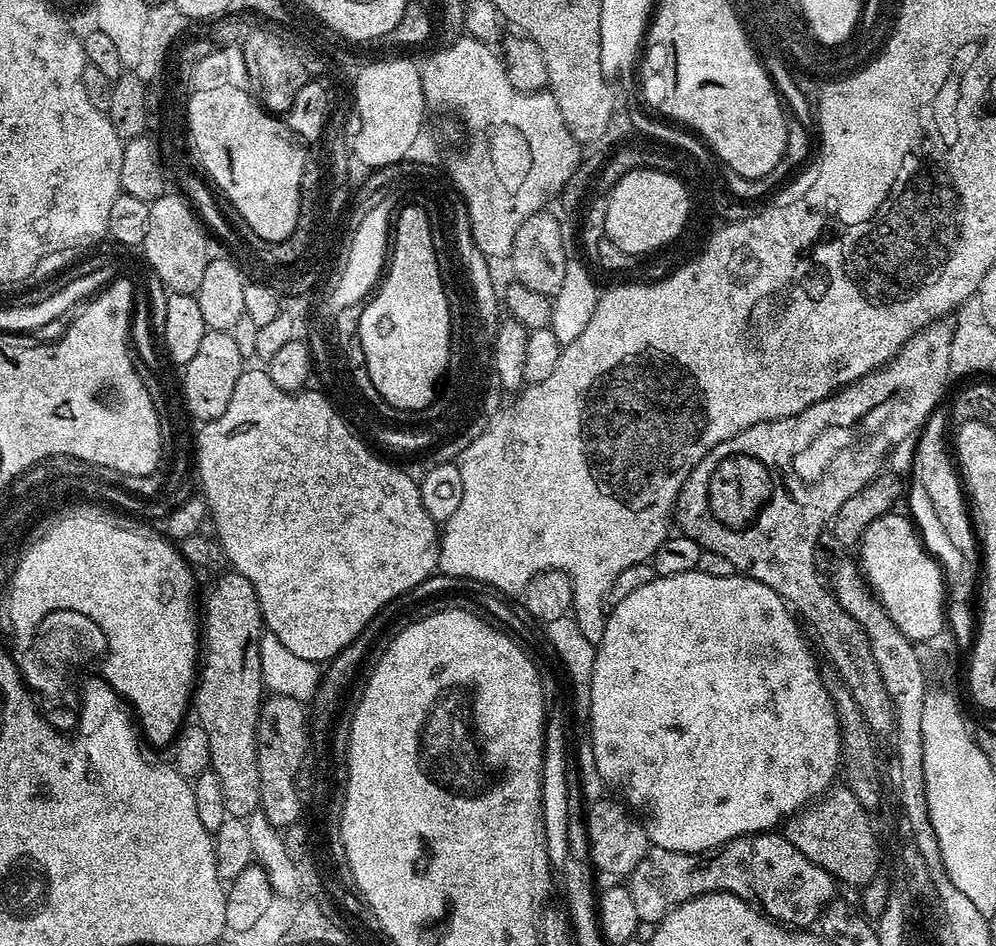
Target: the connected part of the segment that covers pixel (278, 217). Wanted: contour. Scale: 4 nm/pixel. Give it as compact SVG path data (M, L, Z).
M204 92L204 96L194 96L192 99L192 136L194 137L194 147L202 157L200 167L206 173L207 179L212 184L221 184L226 189L224 200L230 205L231 211L241 220L248 223L248 228L253 232L256 240L266 239L272 243L282 243L291 238L292 232L296 228L299 220L300 190L301 181L300 170L296 170L296 144L288 140L288 132L280 132L281 119L265 111L263 107L254 99L254 96L240 96L240 92Z

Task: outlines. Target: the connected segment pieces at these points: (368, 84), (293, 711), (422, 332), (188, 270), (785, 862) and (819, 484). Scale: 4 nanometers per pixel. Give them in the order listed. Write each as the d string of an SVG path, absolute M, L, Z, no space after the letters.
M394 59L389 63L378 63L360 76L359 80L359 107L362 114L362 131L360 140L356 140L356 152L360 152L360 160L368 160L368 164L378 164L382 170L388 170L391 164L407 157L414 144L416 124L426 112L426 101L422 90L420 64L399 66Z
M269 695L261 703L260 717L256 727L256 749L258 750L258 778L260 779L260 809L267 809L268 816L278 824L287 823L296 816L296 795L292 792L291 772L305 763L304 755L310 752L310 716L305 705L289 696Z
M405 203L394 216L394 235L390 240L390 259L383 273L384 292L376 299L376 304L364 312L364 344L366 366L374 389L385 400L387 407L407 414L416 414L416 404L424 404L424 399L432 396L432 372L440 372L440 336L448 345L448 328L440 316L439 283L434 280L432 265L432 244L426 233L428 230L423 215L410 203Z
M168 195L150 205L150 222L142 253L148 259L151 274L161 279L168 292L194 294L198 286L202 286L202 278L206 275L210 259L208 238L209 233L192 204L183 195Z
M772 830L739 836L716 848L695 854L649 847L642 862L638 862L632 875L627 877L626 886L630 890L630 898L634 898L638 918L656 925L664 919L667 912L673 912L682 902L711 892L729 892L755 904L765 916L776 923L797 930L811 929L819 921L826 905L837 895L836 888L838 889L837 881L829 872L810 862L810 858L806 858L806 854L802 854L802 850L798 850L798 846L791 844L783 834Z
M937 326L931 328L931 331L925 332L924 335L917 336L912 340L908 347L902 346L902 350L893 360L882 365L881 368L875 368L870 374L866 374L861 380L856 380L853 384L848 384L844 388L832 393L831 396L822 398L820 402L814 402L814 406L806 406L806 410L802 410L797 416L790 418L778 418L770 422L758 422L754 426L750 426L746 430L742 430L738 434L734 434L734 438L726 438L726 442L722 442L718 446L711 448L705 456L696 463L695 468L691 469L684 477L684 485L680 487L680 497L676 499L674 509L674 520L678 525L679 531L683 535L694 538L694 542L698 542L701 549L705 552L713 552L714 554L723 554L727 560L734 562L737 573L754 578L758 582L762 582L766 586L770 586L770 590L774 590L789 605L800 607L799 615L809 620L816 627L816 632L820 635L820 644L824 647L827 663L831 664L836 670L836 674L845 680L846 686L853 695L857 708L862 710L865 720L868 723L869 730L876 738L881 736L891 737L896 730L896 714L895 707L892 705L891 698L886 692L886 686L882 682L882 674L879 673L878 665L871 654L870 644L867 640L867 634L856 623L855 620L839 605L832 592L826 587L822 581L821 573L817 572L814 566L814 546L819 535L832 523L832 519L838 514L838 510L842 510L842 502L846 502L846 498L854 498L867 484L871 484L873 480L881 475L880 467L884 464L884 459L889 456L893 450L899 449L900 437L908 435L916 425L925 425L928 418L925 412L935 412L941 407L940 401L945 399L945 394L941 391L941 385L944 385L945 364L948 357L948 342L954 337L954 328L950 326Z

